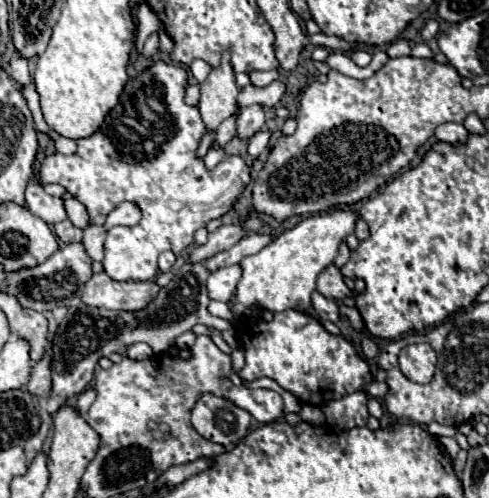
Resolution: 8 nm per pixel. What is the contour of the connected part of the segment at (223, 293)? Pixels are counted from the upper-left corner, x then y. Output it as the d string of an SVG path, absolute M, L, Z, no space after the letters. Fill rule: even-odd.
M234 265L234 267L224 267L224 269L218 269L214 273L210 273L208 277L208 295L210 299L216 299L216 301L230 301L238 281L240 281L240 275L242 275L242 269L240 265Z

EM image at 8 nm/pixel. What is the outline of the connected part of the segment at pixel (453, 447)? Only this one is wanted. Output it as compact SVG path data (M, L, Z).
M442 436L439 438L439 443L451 459L454 459L461 450L456 440L452 437Z

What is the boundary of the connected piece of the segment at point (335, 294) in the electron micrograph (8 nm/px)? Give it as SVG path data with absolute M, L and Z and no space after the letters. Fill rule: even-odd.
M332 263L328 265L320 277L318 277L318 291L328 297L328 299L334 299L334 301L342 301L344 297L350 295L350 289L346 287L344 283L344 277L340 273L340 269Z

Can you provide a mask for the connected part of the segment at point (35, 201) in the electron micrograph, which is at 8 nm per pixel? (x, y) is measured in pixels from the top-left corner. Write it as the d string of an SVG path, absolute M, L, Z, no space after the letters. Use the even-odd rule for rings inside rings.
M30 183L30 187L26 187L26 203L28 209L48 225L56 225L66 219L64 201L60 197L44 193L40 183Z

